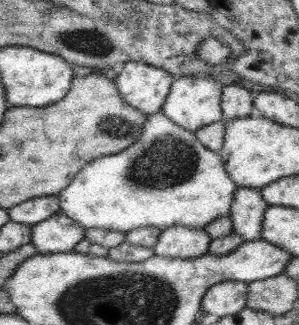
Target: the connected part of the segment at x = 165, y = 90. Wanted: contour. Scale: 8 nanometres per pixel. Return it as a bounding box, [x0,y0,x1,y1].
[113,61,176,114]

